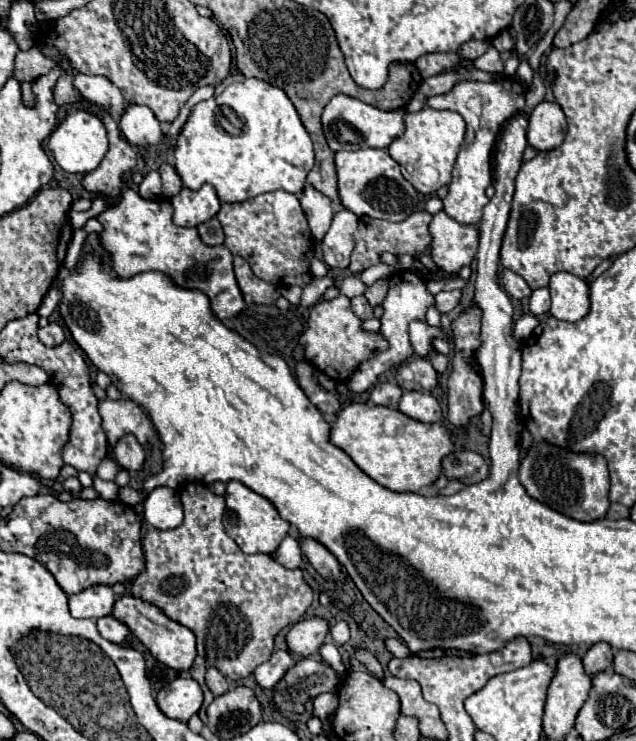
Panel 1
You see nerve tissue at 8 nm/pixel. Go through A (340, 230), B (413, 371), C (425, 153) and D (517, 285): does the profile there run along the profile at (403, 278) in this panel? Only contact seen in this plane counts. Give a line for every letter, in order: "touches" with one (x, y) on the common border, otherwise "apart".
A: apart
B: touches (404, 361)
C: apart
D: apart

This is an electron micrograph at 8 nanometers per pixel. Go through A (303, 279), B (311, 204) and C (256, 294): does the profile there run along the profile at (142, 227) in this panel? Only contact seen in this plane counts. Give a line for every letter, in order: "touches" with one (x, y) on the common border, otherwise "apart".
A: touches (228, 249)
B: apart
C: touches (237, 282)

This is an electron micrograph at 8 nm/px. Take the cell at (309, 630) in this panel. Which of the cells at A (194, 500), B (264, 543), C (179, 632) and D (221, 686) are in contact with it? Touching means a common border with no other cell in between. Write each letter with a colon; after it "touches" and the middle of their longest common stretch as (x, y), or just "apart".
A: touches (294, 623)
B: apart
C: apart
D: apart

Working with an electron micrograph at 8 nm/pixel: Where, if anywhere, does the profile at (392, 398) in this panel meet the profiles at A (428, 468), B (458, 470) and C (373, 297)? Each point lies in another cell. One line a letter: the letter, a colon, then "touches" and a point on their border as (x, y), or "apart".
A: touches (383, 405)
B: apart
C: apart

